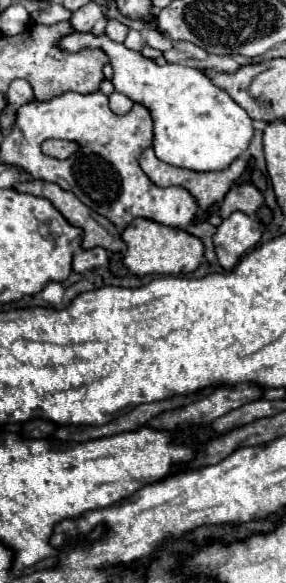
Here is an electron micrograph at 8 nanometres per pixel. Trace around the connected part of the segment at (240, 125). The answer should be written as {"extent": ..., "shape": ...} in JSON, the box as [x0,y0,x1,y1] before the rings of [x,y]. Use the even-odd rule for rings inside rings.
{"extent":[59,31,253,171],"shape":[[[71,31],[59,37],[59,49],[65,53],[79,53],[79,49],[85,47],[103,49],[113,67],[111,81],[115,91],[149,109],[155,133],[153,149],[161,161],[191,171],[221,171],[249,147],[253,137],[251,117],[201,69],[173,63],[161,67],[143,53],[127,49],[123,43],[111,41],[107,35]]]}

